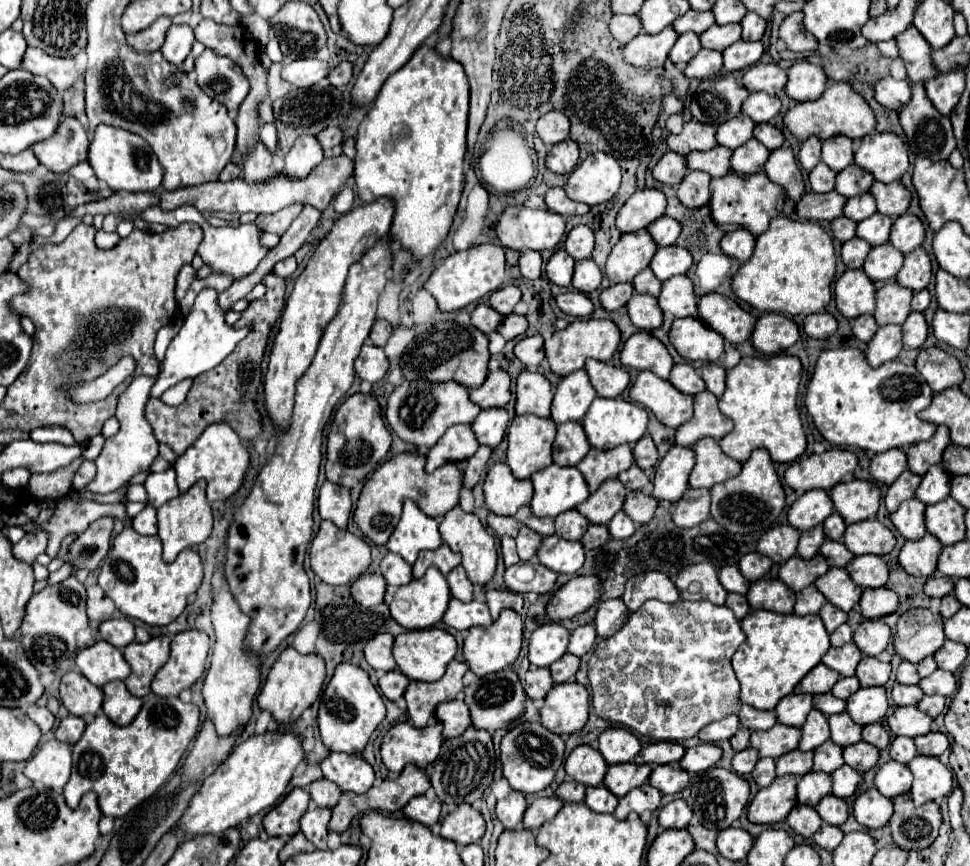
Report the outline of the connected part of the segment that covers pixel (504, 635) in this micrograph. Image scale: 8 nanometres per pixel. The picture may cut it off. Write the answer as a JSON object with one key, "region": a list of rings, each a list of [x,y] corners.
{"region":[[[505,610],[489,628],[481,628],[481,626],[469,628],[463,654],[465,654],[465,662],[469,664],[469,670],[475,672],[477,676],[485,676],[511,666],[519,656],[521,644],[523,644],[523,620],[517,612]]]}

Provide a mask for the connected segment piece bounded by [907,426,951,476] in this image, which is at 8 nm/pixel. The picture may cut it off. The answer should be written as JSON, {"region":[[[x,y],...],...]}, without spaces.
{"region":[[[939,426],[935,436],[931,440],[925,442],[917,442],[911,444],[907,448],[907,462],[909,462],[909,470],[923,476],[933,464],[941,462],[943,450],[949,446],[949,428]]]}

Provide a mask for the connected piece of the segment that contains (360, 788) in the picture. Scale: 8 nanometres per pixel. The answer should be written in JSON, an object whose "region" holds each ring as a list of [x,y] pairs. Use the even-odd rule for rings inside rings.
{"region":[[[331,752],[321,762],[321,770],[323,770],[323,776],[335,782],[343,792],[363,794],[373,786],[373,780],[375,780],[375,772],[371,764],[357,754]]]}

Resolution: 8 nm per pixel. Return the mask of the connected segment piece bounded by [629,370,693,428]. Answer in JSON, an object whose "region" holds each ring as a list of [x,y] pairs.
{"region":[[[649,370],[637,376],[629,396],[671,428],[679,428],[693,416],[693,396],[679,392],[669,380],[663,380]]]}

